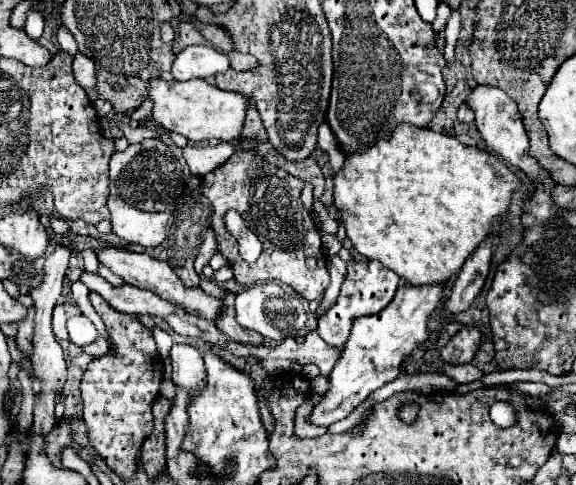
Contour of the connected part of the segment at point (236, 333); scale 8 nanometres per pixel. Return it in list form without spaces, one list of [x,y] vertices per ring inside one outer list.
[[[226,291],[224,297],[220,299],[222,301],[222,311],[220,311],[220,317],[216,317],[216,327],[226,333],[230,339],[234,341],[240,341],[240,343],[252,343],[252,345],[262,345],[264,343],[264,337],[260,337],[260,333],[256,331],[248,331],[244,327],[240,327],[234,319],[234,297],[236,293],[232,291]]]

